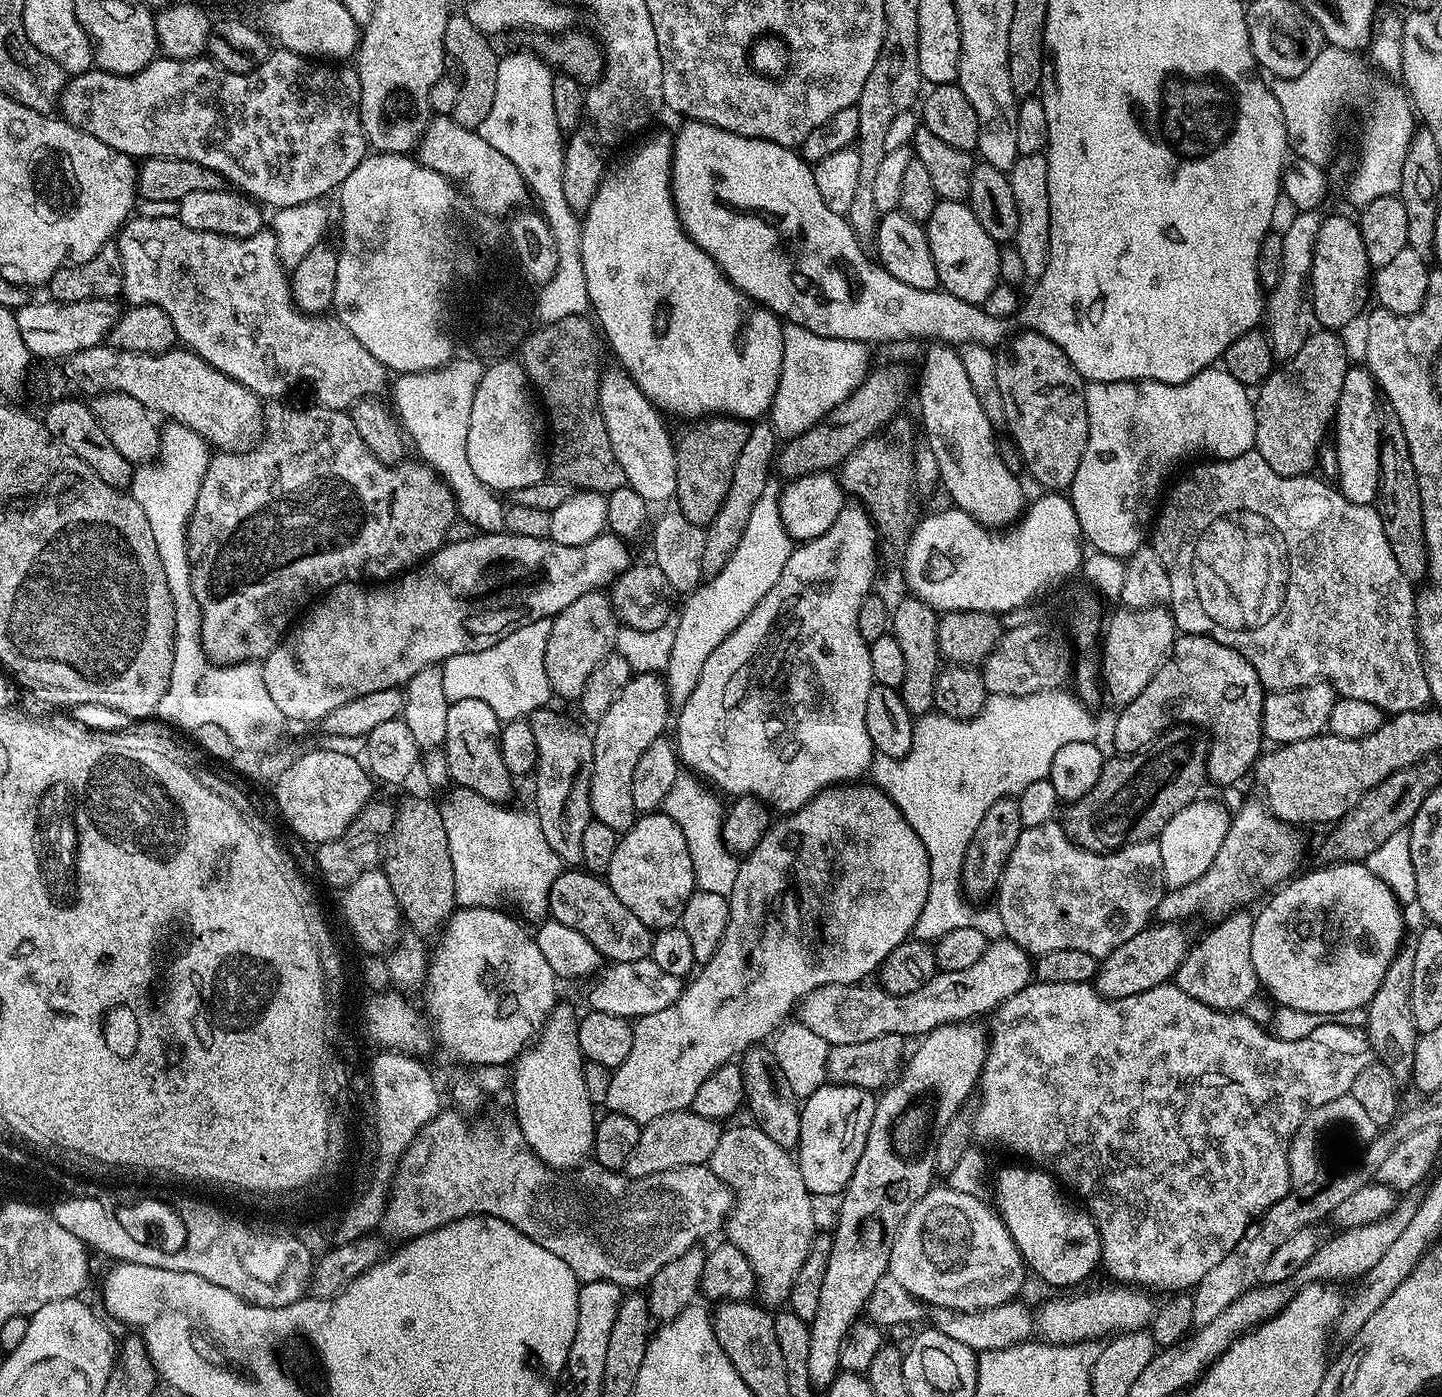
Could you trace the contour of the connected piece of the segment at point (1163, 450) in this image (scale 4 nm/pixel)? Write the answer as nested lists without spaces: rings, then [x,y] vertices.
[[[1220,366],[1204,368],[1181,384],[1153,380],[1089,383],[1084,389],[1088,441],[1070,489],[1085,541],[1102,554],[1132,556],[1146,544],[1144,535],[1149,535],[1168,475],[1179,460],[1203,448],[1216,460],[1253,451],[1256,409],[1248,392]]]

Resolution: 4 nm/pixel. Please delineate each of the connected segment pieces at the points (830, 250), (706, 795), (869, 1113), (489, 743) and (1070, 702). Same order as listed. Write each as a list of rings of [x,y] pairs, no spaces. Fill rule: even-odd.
[[[688,120],[684,122],[684,125],[680,128],[680,133],[677,131],[674,136],[674,143],[672,146],[672,201],[676,207],[676,213],[678,218],[682,222],[684,231],[688,233],[689,238],[694,241],[695,244],[702,250],[706,250],[706,254],[710,254],[710,258],[714,258],[714,262],[719,266],[720,269],[726,274],[726,278],[730,283],[735,286],[738,290],[742,290],[751,300],[755,300],[757,304],[762,304],[764,307],[769,308],[776,317],[781,321],[797,324],[802,326],[806,330],[810,330],[814,334],[822,334],[826,338],[842,338],[843,340],[857,340],[863,344],[869,346],[875,346],[875,344],[888,344],[891,340],[916,340],[919,336],[932,336],[928,338],[935,338],[941,344],[951,344],[953,346],[961,346],[964,344],[978,344],[991,348],[1001,347],[1011,337],[1012,329],[1010,330],[1011,321],[1009,319],[1004,320],[1000,318],[993,318],[990,314],[986,314],[984,308],[981,305],[967,304],[962,298],[954,298],[954,294],[945,292],[943,290],[937,290],[931,292],[930,290],[918,290],[914,286],[906,286],[906,282],[898,282],[898,278],[894,278],[894,274],[890,274],[879,262],[872,261],[864,254],[866,252],[865,247],[861,244],[860,240],[857,239],[854,234],[854,230],[849,226],[845,217],[834,214],[834,210],[830,210],[830,206],[826,206],[826,202],[822,202],[822,194],[818,194],[818,186],[814,186],[814,174],[812,173],[813,165],[809,161],[805,160],[803,155],[799,151],[787,148],[786,146],[778,146],[774,142],[769,140],[758,140],[756,138],[750,138],[749,136],[739,136],[728,130],[722,130],[718,126],[713,124],[707,124],[701,120]]]
[[[682,774],[676,779],[674,786],[670,786],[670,794],[666,794],[662,810],[667,816],[674,818],[682,834],[686,834],[686,846],[690,846],[697,889],[728,897],[734,890],[734,884],[738,882],[740,860],[724,845],[722,822],[726,808],[723,803],[720,805],[719,798],[721,799],[705,781],[692,774]]]
[[[825,1082],[802,1100],[798,1163],[802,1170],[802,1182],[806,1182],[808,1191],[812,1193],[813,1197],[832,1195],[835,1197],[837,1194],[843,1193],[854,1174],[854,1166],[858,1166],[858,1158],[862,1158],[862,1150],[866,1146],[866,1134],[870,1130],[870,1122],[874,1118],[876,1101],[877,1097],[869,1089],[842,1086],[831,1082]]]
[[[462,698],[449,703],[442,754],[448,763],[448,775],[453,785],[468,788],[495,802],[504,802],[511,794],[514,777],[506,770],[506,762],[502,762],[498,739],[501,727],[502,722],[494,710],[490,710],[486,702],[478,702],[478,698]]]
[[[1051,688],[1025,696],[989,695],[980,713],[969,720],[955,720],[935,710],[919,717],[912,726],[910,750],[902,758],[873,755],[871,783],[881,788],[894,802],[894,806],[898,806],[914,834],[918,834],[920,844],[926,846],[930,862],[926,906],[921,907],[922,914],[918,914],[918,922],[912,931],[915,939],[935,942],[950,934],[950,930],[958,930],[962,926],[980,928],[990,942],[1005,939],[1002,918],[995,907],[975,908],[972,905],[975,903],[964,891],[962,870],[966,862],[966,850],[974,838],[974,830],[978,830],[986,810],[990,810],[994,802],[1019,797],[1020,792],[1030,786],[1030,782],[1046,780],[1054,756],[1064,746],[1070,746],[1070,742],[1093,742],[1097,739],[1096,720],[1087,711],[1091,712],[1068,690]]]

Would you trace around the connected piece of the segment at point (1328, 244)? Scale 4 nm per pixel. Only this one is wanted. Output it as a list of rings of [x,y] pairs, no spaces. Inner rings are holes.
[[[1348,216],[1321,219],[1318,238],[1314,242],[1310,295],[1315,323],[1324,330],[1341,330],[1360,311],[1365,311],[1368,296],[1370,300],[1370,269],[1366,242],[1362,242],[1359,223],[1353,217],[1352,220]]]

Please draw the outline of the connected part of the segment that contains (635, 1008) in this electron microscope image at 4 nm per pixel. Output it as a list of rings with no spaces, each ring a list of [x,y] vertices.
[[[650,958],[638,962],[609,963],[589,984],[592,985],[588,988],[587,1007],[591,1011],[614,1014],[629,1022],[664,1012],[666,1006],[674,1006],[686,987],[681,977],[666,974],[659,966],[654,966]]]

